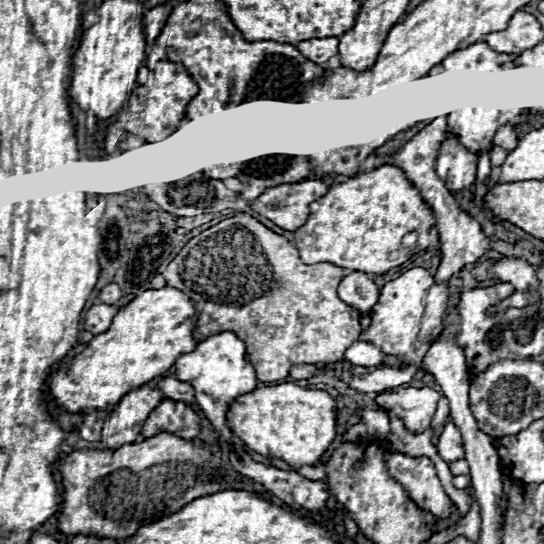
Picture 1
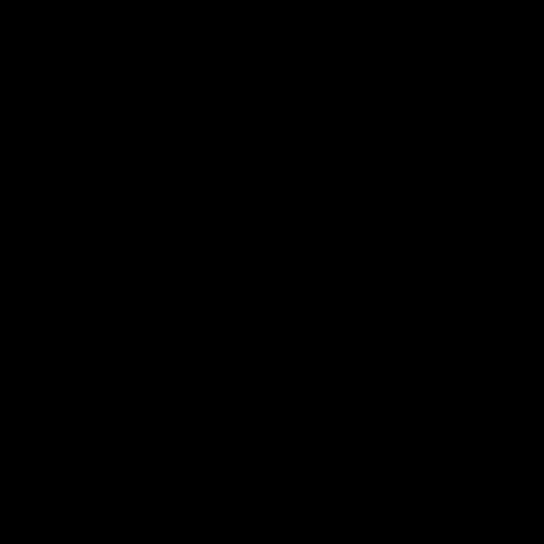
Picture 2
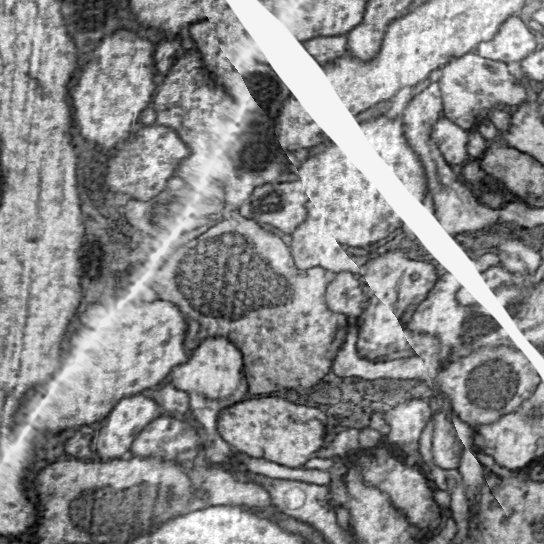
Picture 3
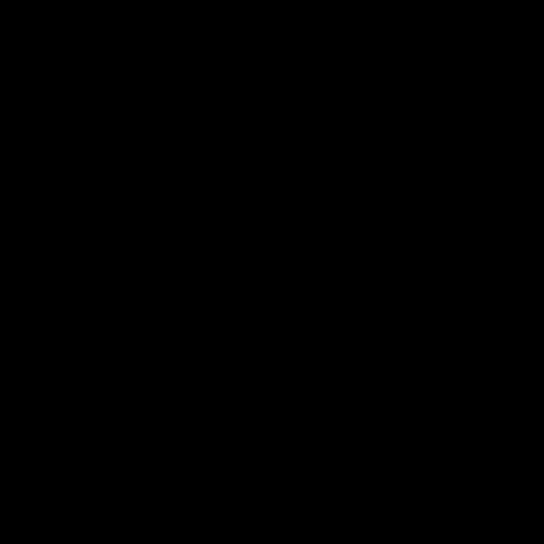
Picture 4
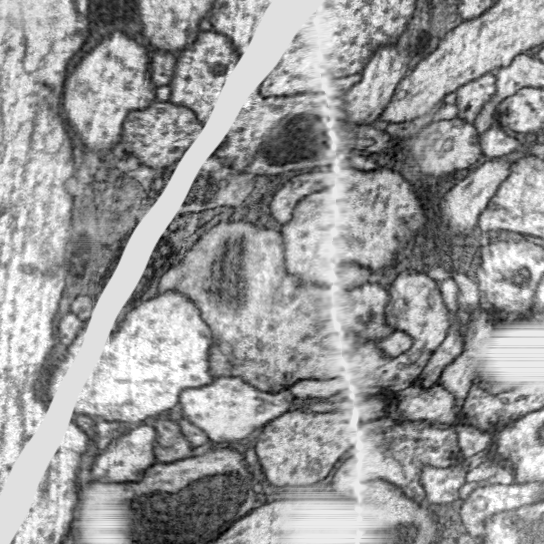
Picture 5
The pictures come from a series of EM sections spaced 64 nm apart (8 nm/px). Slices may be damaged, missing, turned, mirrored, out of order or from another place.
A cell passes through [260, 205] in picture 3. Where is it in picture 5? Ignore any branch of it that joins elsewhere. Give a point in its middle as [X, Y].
[283, 202]

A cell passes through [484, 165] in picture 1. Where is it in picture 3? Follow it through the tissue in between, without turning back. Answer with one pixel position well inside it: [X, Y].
[477, 144]

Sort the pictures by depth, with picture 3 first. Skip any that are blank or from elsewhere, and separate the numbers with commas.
3, 1, 5

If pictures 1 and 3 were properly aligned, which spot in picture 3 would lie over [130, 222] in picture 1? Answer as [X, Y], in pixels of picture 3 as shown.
[114, 246]

